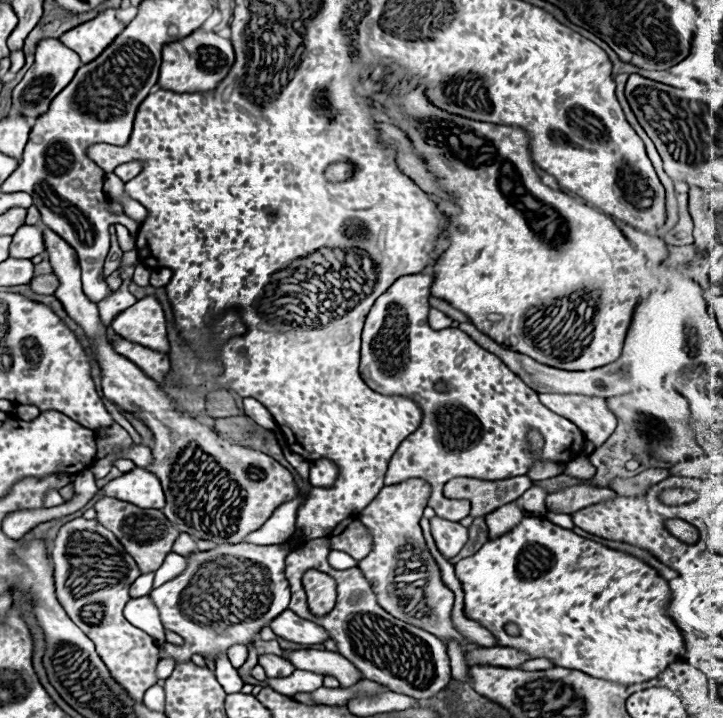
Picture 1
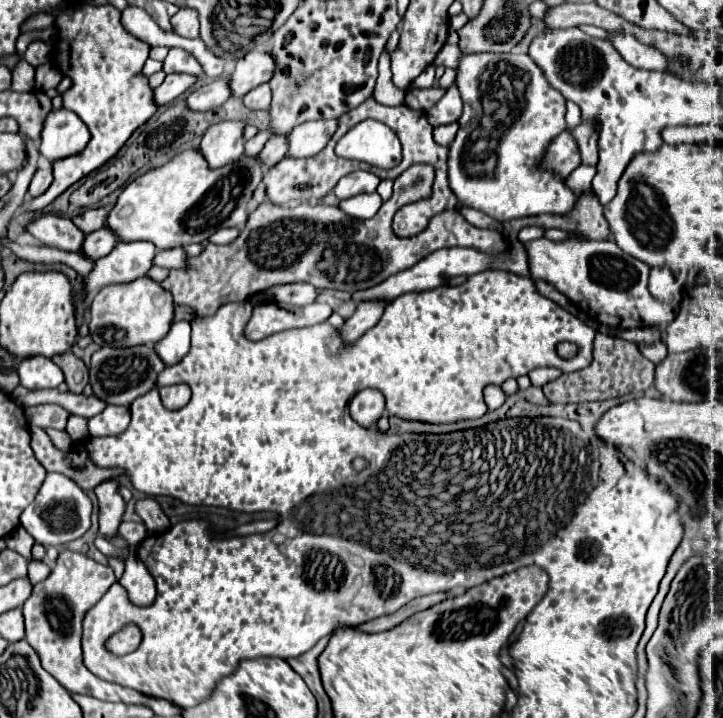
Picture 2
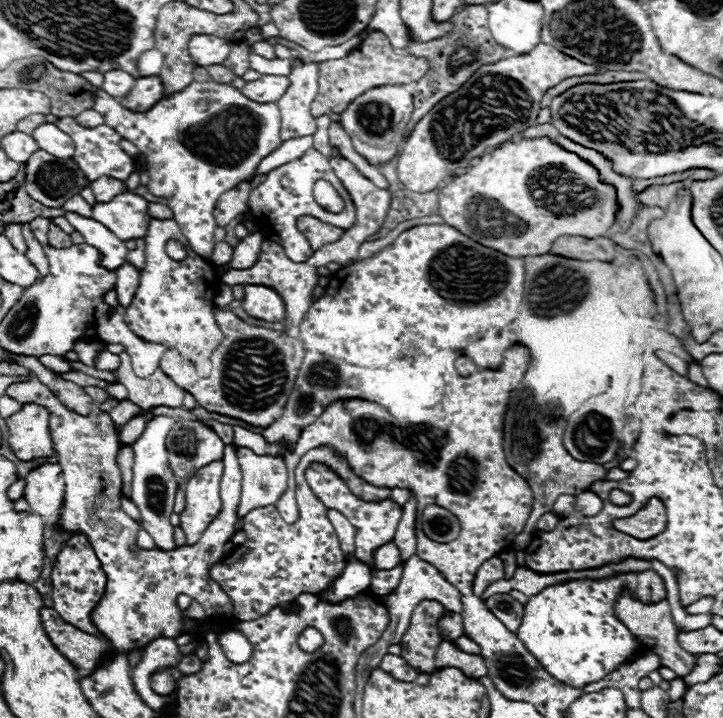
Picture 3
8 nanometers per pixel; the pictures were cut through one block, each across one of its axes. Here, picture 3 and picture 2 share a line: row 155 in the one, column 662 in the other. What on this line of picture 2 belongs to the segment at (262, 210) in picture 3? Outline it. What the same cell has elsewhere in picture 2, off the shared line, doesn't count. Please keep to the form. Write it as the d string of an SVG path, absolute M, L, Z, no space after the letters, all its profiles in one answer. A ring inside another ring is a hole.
M538 238L524 242L526 254L528 254L528 266L530 266L530 276L534 280L548 282L556 286L572 304L576 304L582 312L592 316L596 322L606 324L610 328L640 328L640 326L656 326L662 322L674 320L674 310L668 304L662 304L654 300L648 292L648 278L650 278L650 268L636 260L634 256L622 252L614 240L588 240L588 238L578 238L578 240L562 240L562 244L554 244L552 240Z

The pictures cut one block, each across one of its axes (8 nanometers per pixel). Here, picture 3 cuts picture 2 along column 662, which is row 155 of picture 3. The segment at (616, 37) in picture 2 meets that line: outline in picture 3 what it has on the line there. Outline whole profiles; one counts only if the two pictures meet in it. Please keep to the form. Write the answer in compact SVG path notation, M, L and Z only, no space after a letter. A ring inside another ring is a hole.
M42 124L32 132L32 136L36 138L36 142L40 142L42 150L56 158L70 158L74 154L72 138L56 124Z

